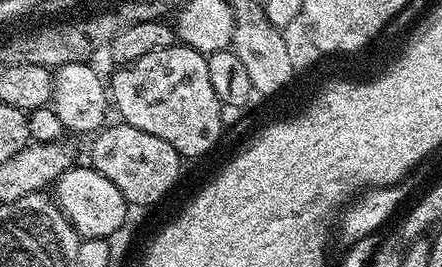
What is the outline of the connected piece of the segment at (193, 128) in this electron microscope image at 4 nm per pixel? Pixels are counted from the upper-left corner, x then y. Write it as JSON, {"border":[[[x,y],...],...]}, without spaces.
{"border":[[[175,42],[169,48],[151,50],[151,54],[143,54],[143,58],[135,58],[129,64],[120,65],[113,76],[113,84],[111,80],[112,107],[121,115],[118,117],[124,123],[135,126],[135,130],[147,130],[147,134],[155,134],[155,138],[163,138],[163,142],[171,142],[177,152],[201,152],[208,156],[223,136],[223,105],[211,87],[205,58],[206,53]]]}

